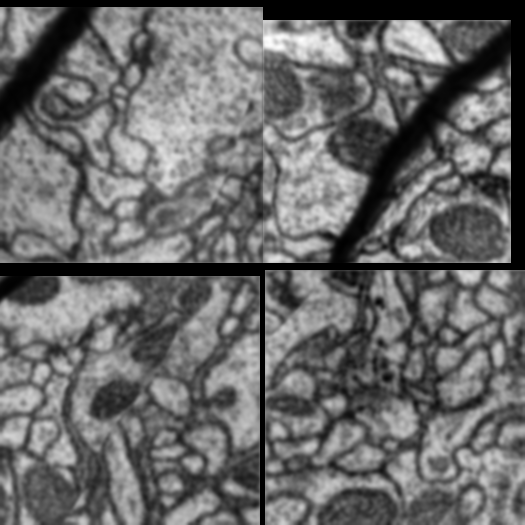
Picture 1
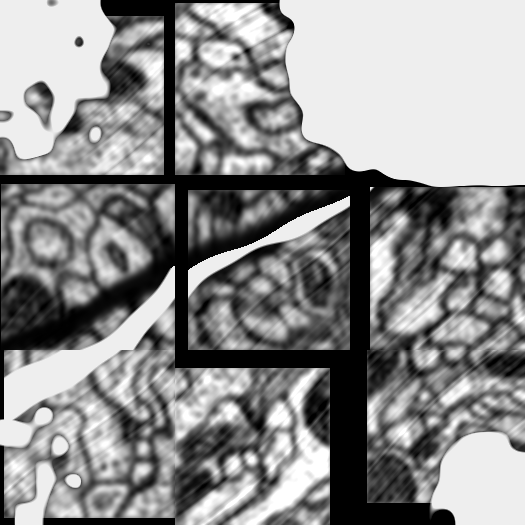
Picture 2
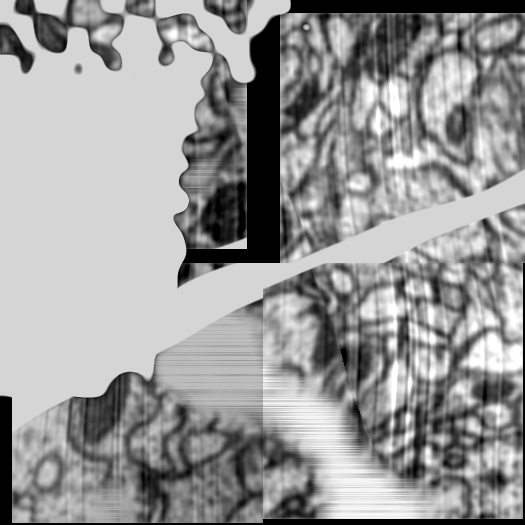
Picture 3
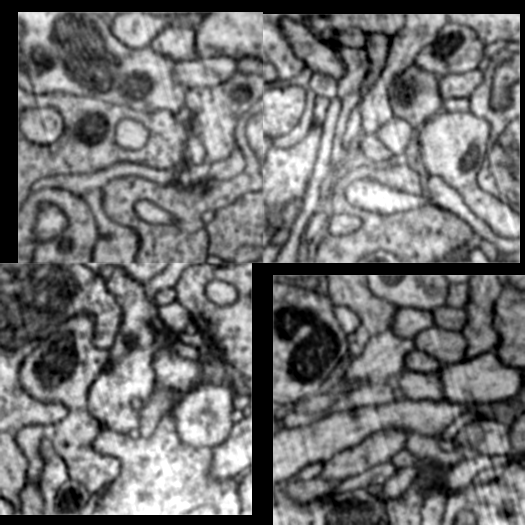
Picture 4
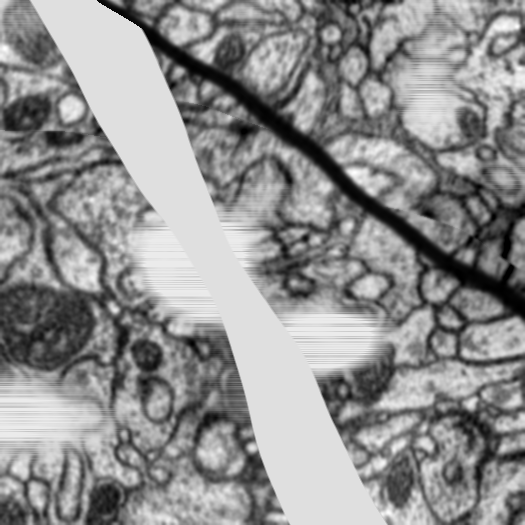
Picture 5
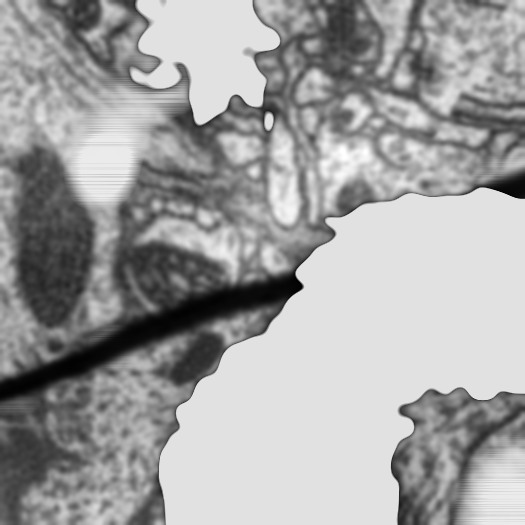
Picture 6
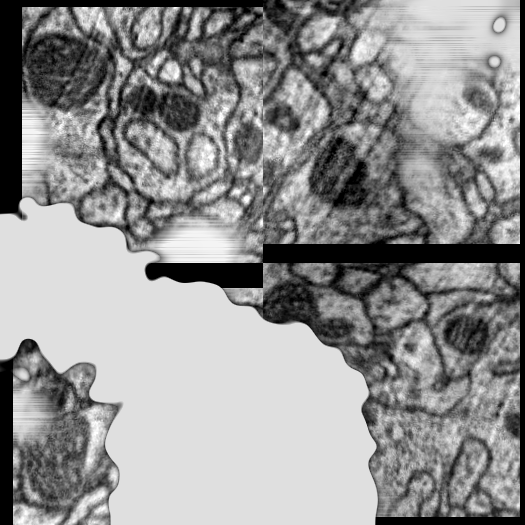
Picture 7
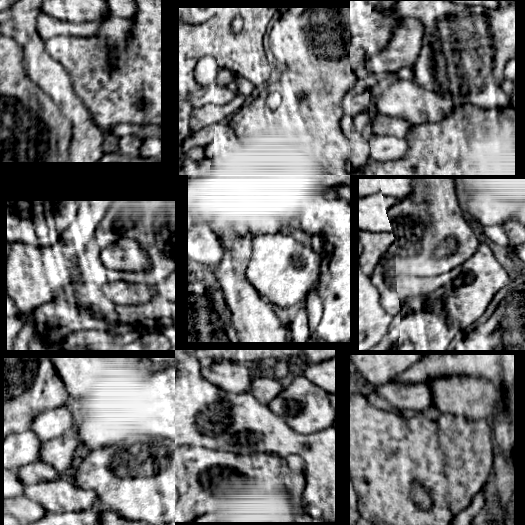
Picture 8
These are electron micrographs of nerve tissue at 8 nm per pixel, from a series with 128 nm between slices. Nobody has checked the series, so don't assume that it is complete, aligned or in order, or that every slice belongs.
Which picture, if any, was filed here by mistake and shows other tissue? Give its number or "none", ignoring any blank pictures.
6

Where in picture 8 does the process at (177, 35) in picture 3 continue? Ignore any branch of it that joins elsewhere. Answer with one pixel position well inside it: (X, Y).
(306, 408)

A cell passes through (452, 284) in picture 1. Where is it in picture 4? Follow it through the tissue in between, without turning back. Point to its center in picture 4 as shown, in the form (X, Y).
(379, 448)

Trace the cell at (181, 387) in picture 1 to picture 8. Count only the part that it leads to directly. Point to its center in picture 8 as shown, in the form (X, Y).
(199, 244)

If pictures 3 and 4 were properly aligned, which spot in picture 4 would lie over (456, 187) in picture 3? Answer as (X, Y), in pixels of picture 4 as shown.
(462, 214)

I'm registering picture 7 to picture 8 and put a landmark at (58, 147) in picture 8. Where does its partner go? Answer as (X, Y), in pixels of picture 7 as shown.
(93, 70)

